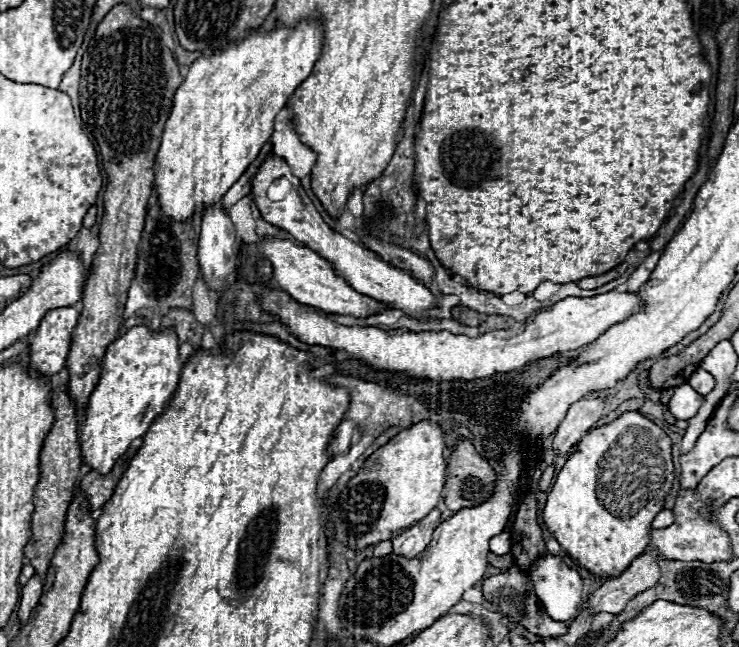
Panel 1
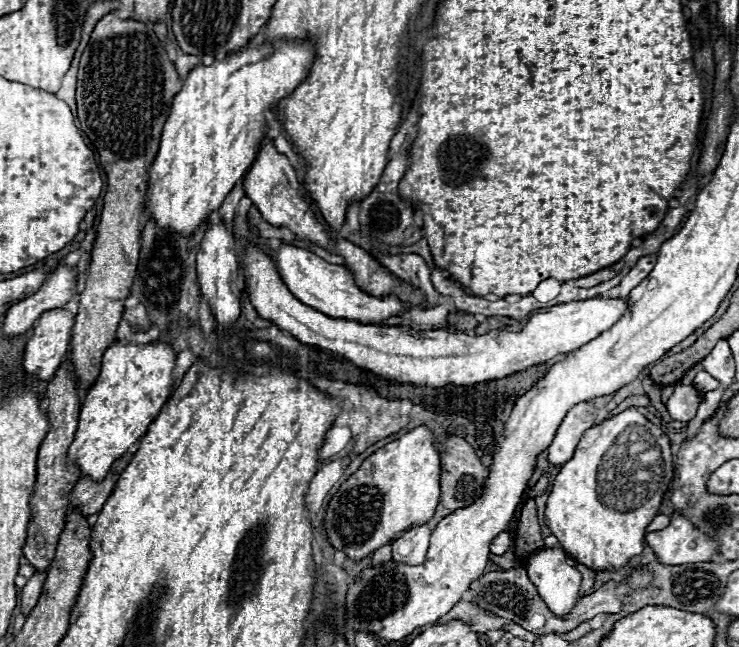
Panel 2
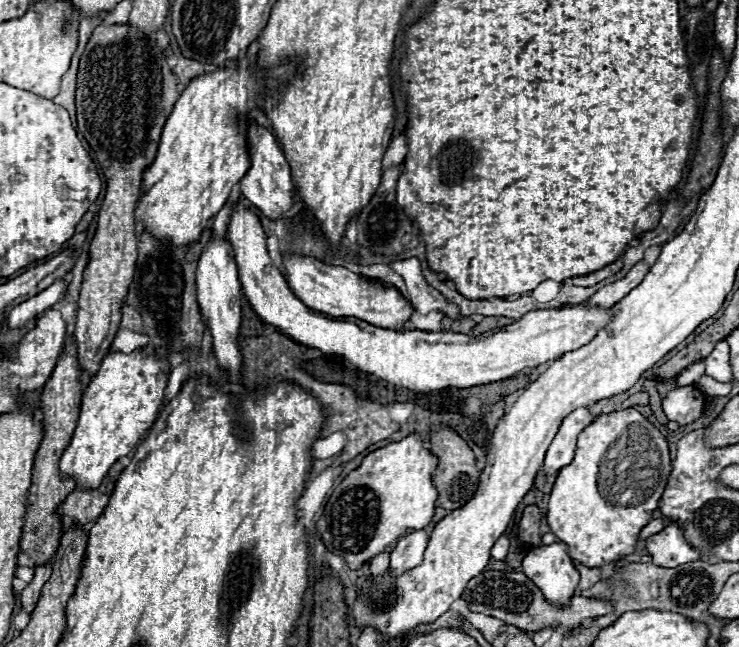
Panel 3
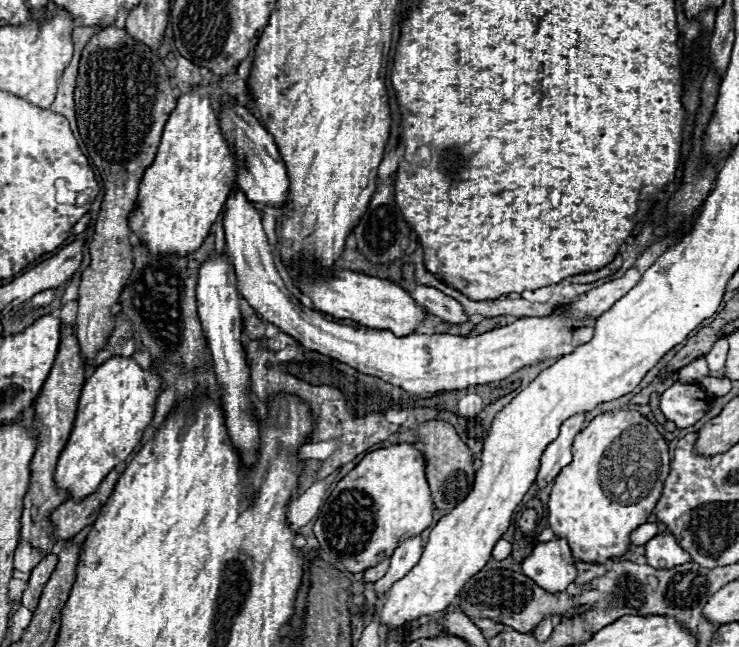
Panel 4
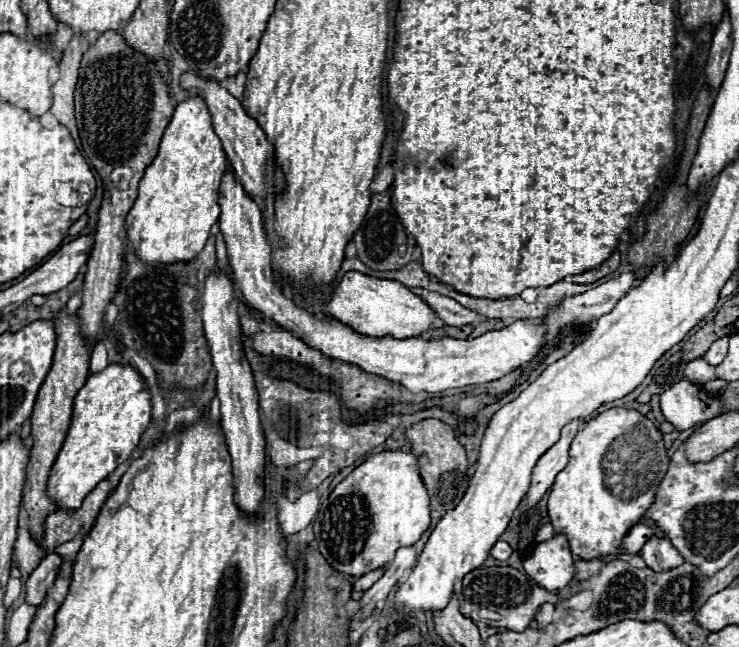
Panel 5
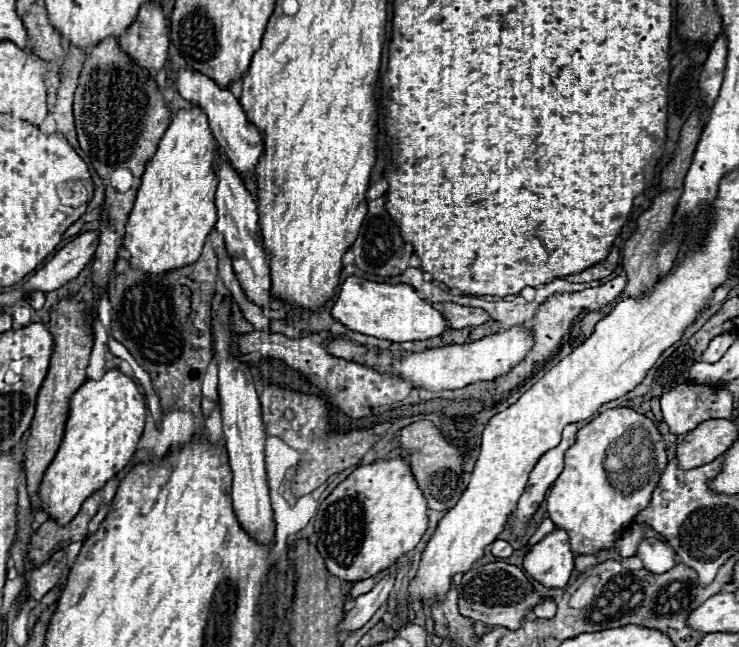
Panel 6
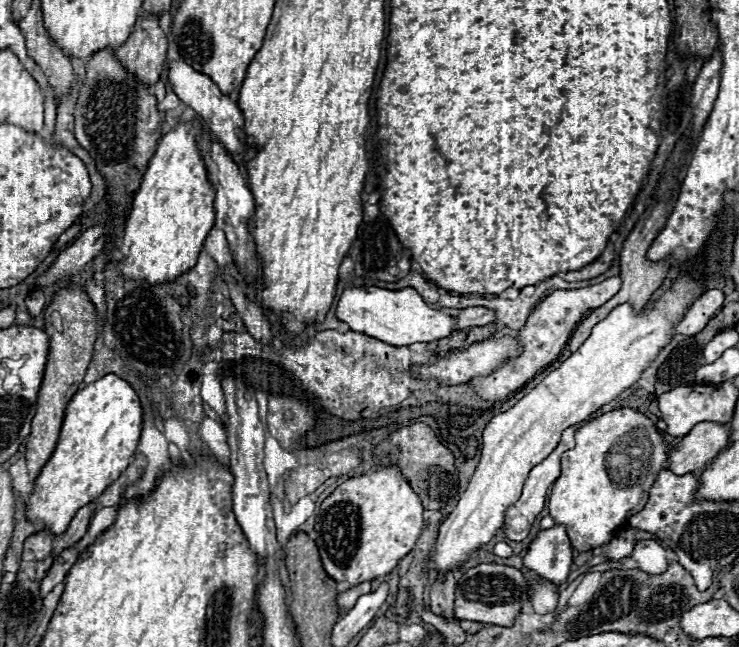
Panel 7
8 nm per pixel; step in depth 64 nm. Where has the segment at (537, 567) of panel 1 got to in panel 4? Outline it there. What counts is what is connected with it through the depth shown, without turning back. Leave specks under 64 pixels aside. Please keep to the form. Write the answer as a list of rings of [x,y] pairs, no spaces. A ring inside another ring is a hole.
[[[564,538],[536,544],[532,554],[522,562],[522,570],[550,594],[564,592],[578,574],[570,546]]]

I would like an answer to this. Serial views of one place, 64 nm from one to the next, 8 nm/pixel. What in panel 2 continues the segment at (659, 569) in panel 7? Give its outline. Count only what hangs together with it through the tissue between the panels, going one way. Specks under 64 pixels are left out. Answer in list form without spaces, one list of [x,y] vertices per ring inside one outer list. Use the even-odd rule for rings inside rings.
[[[674,514],[670,526],[646,534],[648,546],[654,550],[660,564],[694,564],[708,562],[718,554],[718,542],[692,528],[688,518]]]

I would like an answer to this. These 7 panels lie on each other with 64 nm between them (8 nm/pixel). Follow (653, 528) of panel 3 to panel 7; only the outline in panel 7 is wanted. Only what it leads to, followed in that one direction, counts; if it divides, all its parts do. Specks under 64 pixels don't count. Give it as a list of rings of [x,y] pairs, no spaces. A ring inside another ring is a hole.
[[[624,528],[624,530],[620,530],[620,532],[616,534],[616,538],[600,550],[600,554],[606,556],[608,562],[628,558],[628,556],[632,554],[632,550],[634,550],[634,532],[636,532],[634,528]]]

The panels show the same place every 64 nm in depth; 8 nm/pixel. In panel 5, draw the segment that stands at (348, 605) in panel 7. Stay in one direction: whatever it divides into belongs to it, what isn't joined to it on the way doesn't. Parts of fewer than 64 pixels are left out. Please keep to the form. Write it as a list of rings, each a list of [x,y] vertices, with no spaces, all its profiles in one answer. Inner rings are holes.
[[[378,568],[378,570],[374,570],[374,572],[370,572],[370,574],[362,576],[362,578],[358,578],[354,582],[354,592],[366,592],[376,580],[382,578],[382,574],[384,574],[384,568]]]

